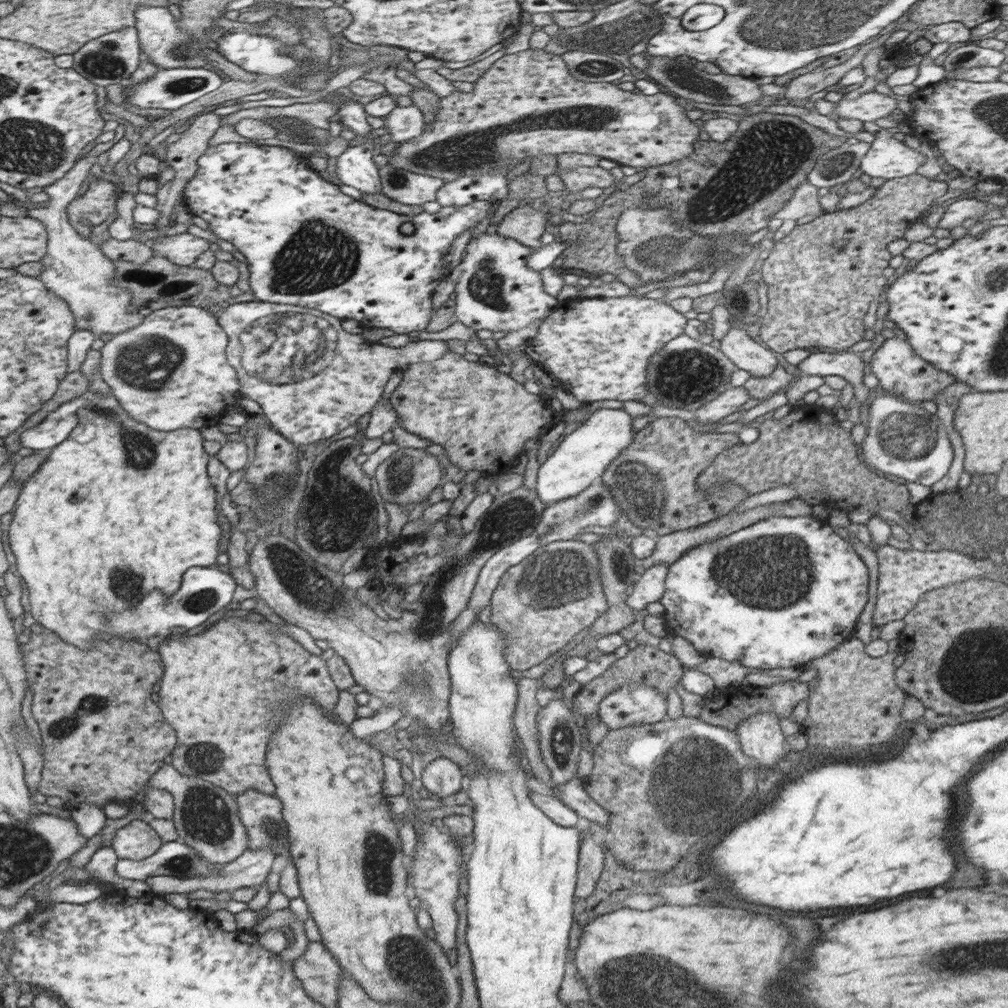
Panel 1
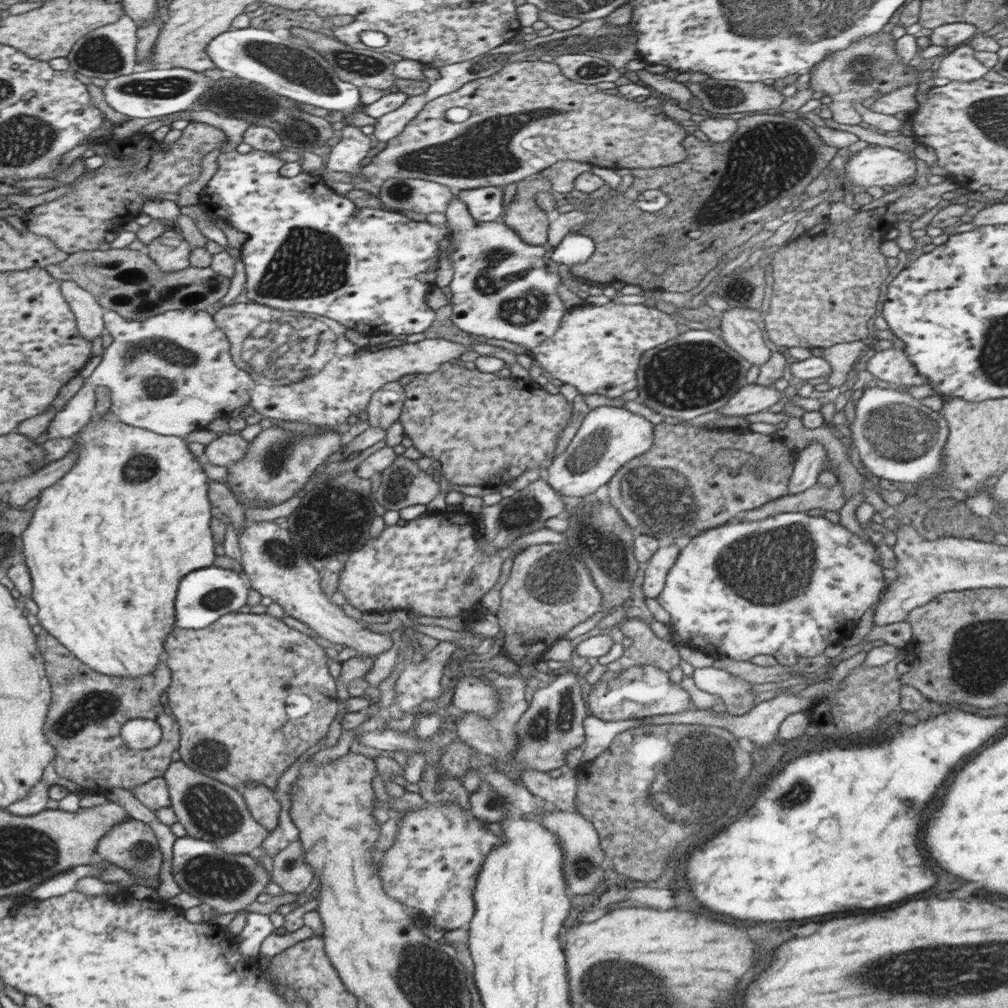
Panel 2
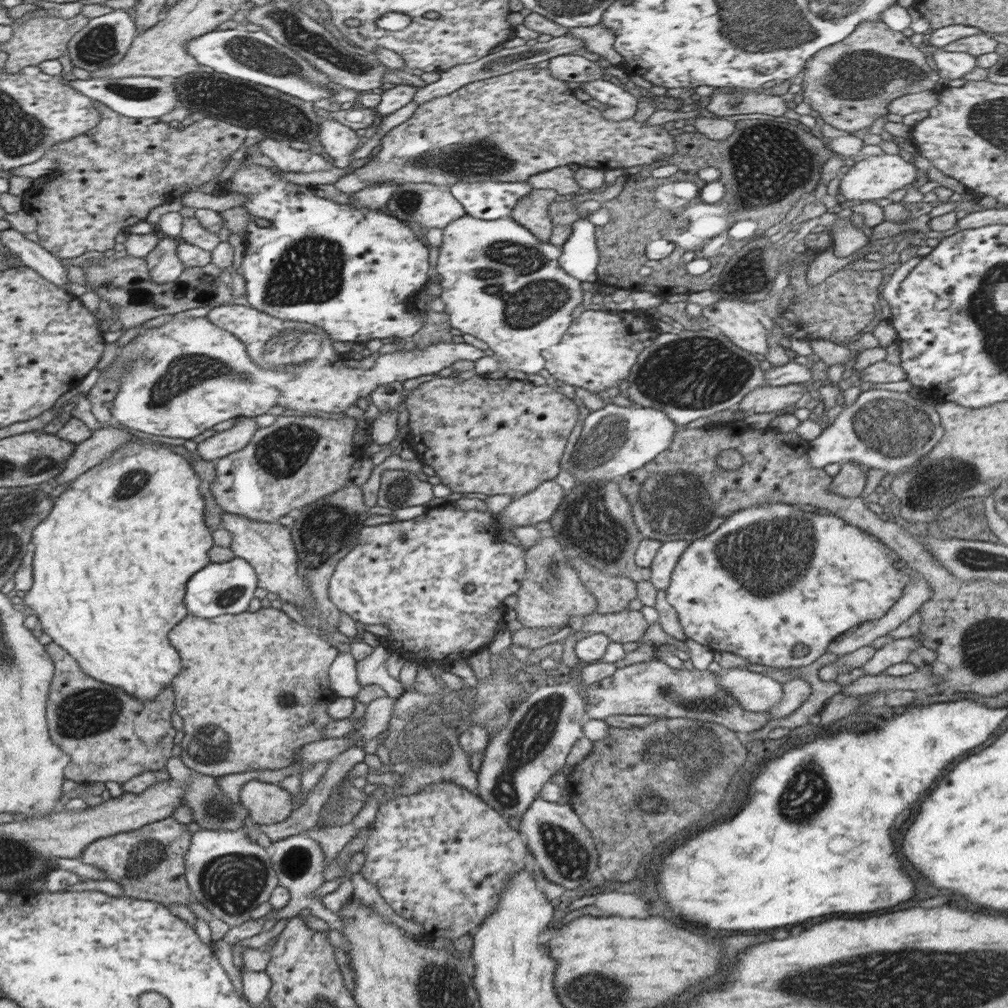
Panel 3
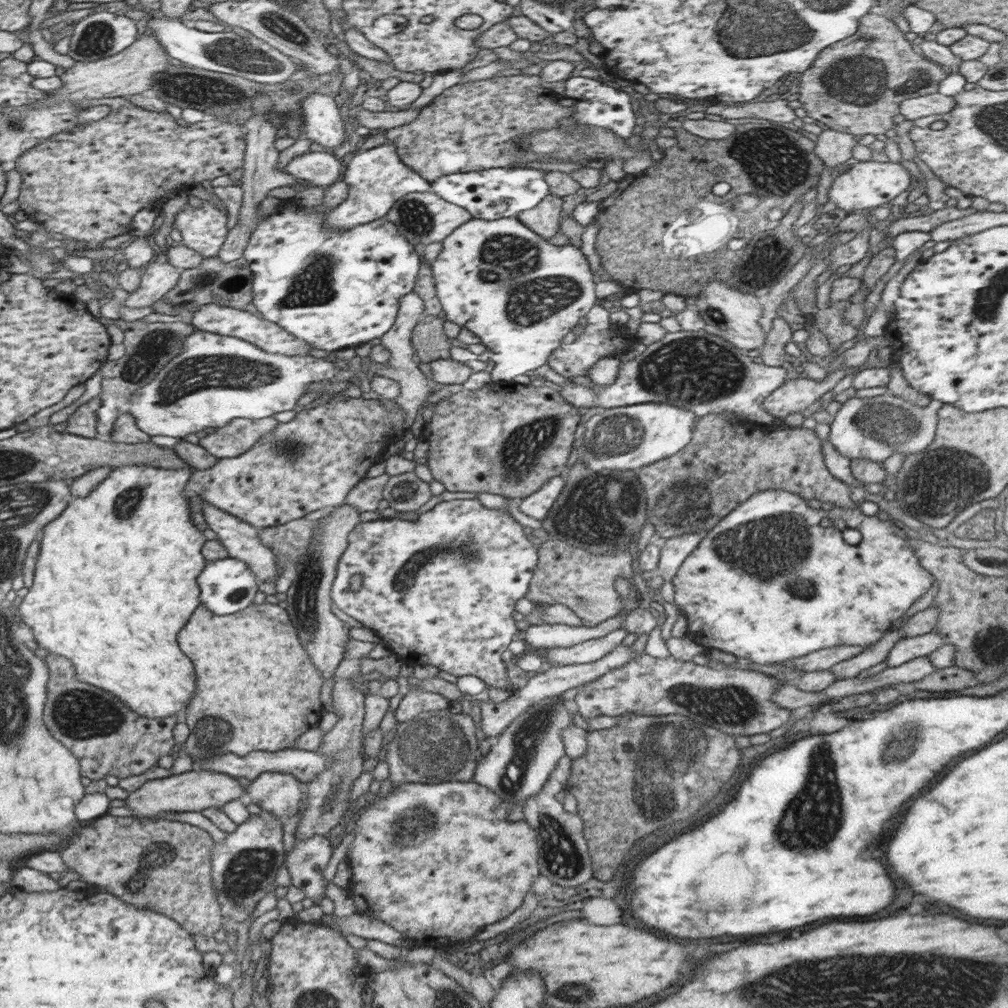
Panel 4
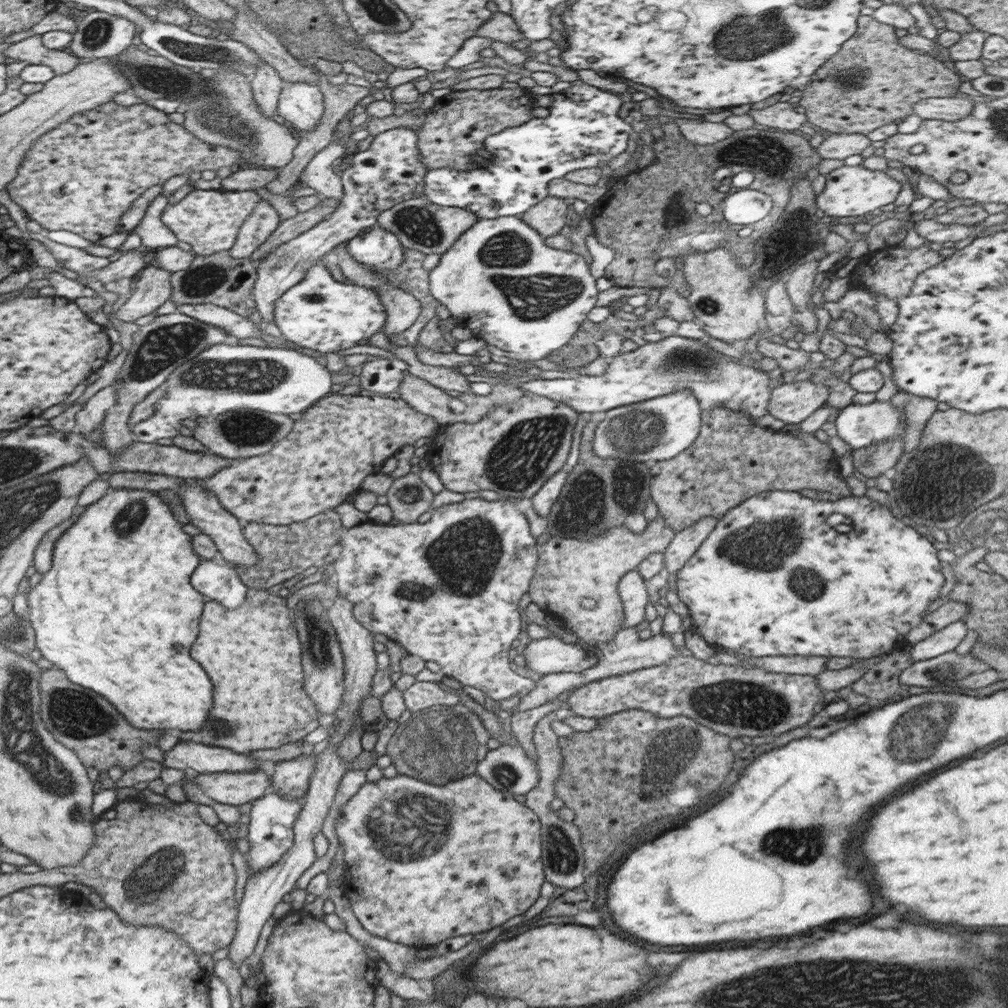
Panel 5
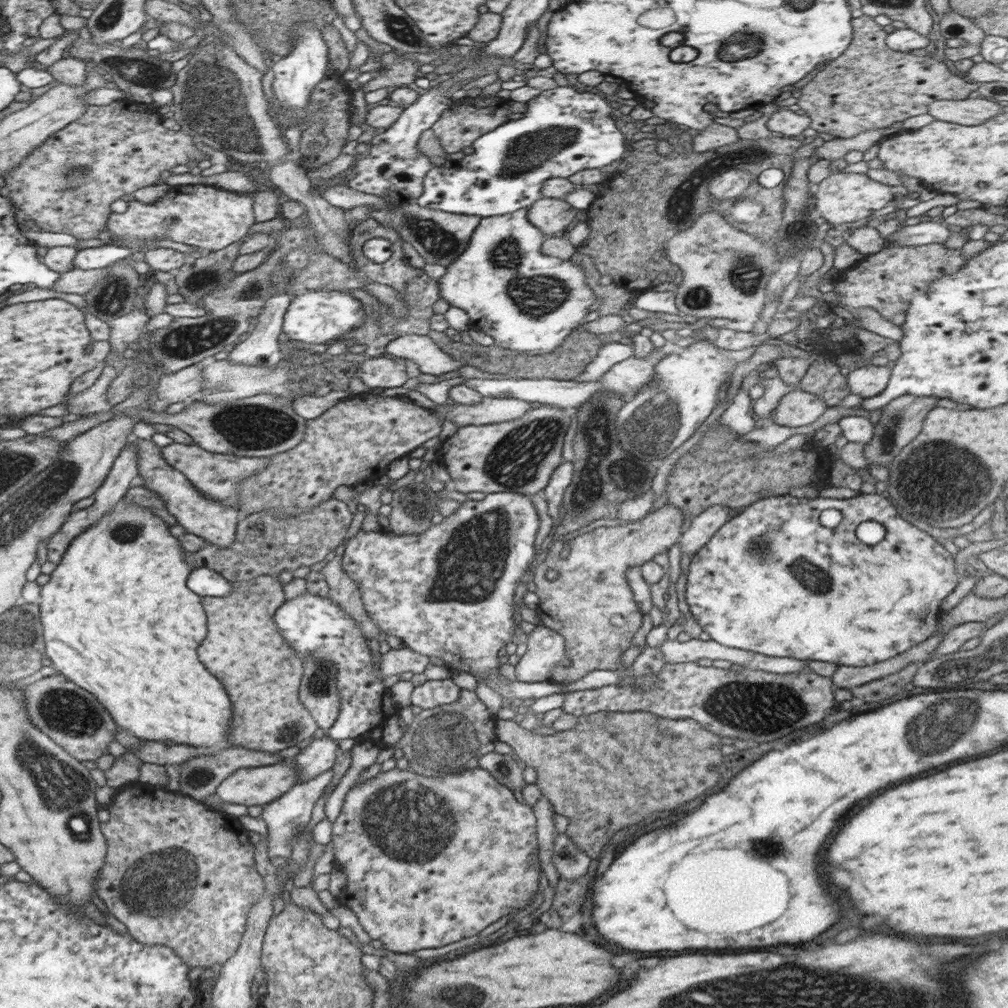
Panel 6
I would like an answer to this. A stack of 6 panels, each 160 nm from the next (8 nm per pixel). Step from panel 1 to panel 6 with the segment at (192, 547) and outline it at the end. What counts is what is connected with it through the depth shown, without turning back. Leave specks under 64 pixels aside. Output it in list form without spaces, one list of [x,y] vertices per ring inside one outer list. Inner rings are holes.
[[[117,505],[107,512],[94,526],[80,533],[71,543],[69,549],[63,554],[62,560],[56,565],[54,572],[50,574],[50,581],[41,586],[39,617],[41,620],[41,634],[45,646],[44,655],[52,662],[52,667],[57,674],[66,677],[70,682],[77,684],[84,691],[93,694],[100,704],[111,714],[118,728],[129,730],[132,734],[144,741],[171,740],[175,744],[190,746],[204,746],[210,751],[220,747],[218,742],[228,742],[228,730],[232,720],[232,706],[226,690],[222,684],[204,668],[204,664],[198,660],[198,646],[206,638],[206,614],[202,608],[202,598],[186,588],[186,580],[193,568],[191,564],[184,562],[184,550],[179,545],[179,539],[172,536],[170,526],[152,511],[138,505]]]

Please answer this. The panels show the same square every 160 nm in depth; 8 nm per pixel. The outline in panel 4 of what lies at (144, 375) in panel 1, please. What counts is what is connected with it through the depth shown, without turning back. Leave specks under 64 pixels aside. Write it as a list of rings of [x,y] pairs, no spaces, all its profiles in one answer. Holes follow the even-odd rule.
[[[197,329],[185,338],[183,351],[162,368],[157,378],[151,378],[150,384],[132,394],[132,399],[120,407],[119,412],[134,415],[137,427],[147,435],[183,439],[204,428],[226,426],[237,418],[259,419],[297,410],[296,403],[307,392],[309,384],[332,379],[337,372],[338,368],[332,360],[322,360],[317,356],[268,354],[245,340]]]

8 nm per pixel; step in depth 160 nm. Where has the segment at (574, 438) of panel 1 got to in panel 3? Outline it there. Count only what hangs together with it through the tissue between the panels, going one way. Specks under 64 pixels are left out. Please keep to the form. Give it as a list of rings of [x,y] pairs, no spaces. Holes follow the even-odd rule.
[[[610,403],[586,416],[581,435],[567,465],[568,470],[578,478],[579,481],[576,482],[619,480],[627,473],[653,462],[673,443],[676,432],[675,422],[664,412],[635,405],[624,408]]]

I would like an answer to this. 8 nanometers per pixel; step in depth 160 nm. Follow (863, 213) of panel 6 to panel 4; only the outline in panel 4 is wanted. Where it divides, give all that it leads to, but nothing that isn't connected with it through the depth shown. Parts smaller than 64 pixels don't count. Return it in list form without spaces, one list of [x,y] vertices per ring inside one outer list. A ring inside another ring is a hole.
[[[859,162],[849,169],[843,170],[833,180],[828,197],[830,202],[848,213],[862,209],[877,208],[878,206],[889,205],[902,192],[907,191],[911,186],[911,175],[902,164],[892,162]]]

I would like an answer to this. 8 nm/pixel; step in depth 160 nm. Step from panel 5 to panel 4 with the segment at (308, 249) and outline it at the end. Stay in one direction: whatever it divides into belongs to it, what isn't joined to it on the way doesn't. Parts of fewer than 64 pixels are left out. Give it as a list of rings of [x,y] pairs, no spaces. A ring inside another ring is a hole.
[[[390,141],[370,150],[359,150],[345,169],[342,181],[348,185],[348,198],[337,208],[329,210],[323,222],[323,226],[329,226],[333,230],[350,230],[359,224],[384,218],[391,207],[402,197],[411,193],[427,192],[431,187],[431,184],[424,180],[420,173],[402,164],[402,160],[396,154],[396,146]]]

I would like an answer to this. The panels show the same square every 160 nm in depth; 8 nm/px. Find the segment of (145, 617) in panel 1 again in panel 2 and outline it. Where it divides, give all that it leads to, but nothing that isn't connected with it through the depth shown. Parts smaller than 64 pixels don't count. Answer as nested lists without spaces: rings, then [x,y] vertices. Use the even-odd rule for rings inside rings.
[[[217,566],[201,568],[189,572],[179,584],[175,598],[176,623],[178,630],[198,630],[209,627],[221,616],[236,611],[246,605],[248,577],[238,570],[218,568]]]

